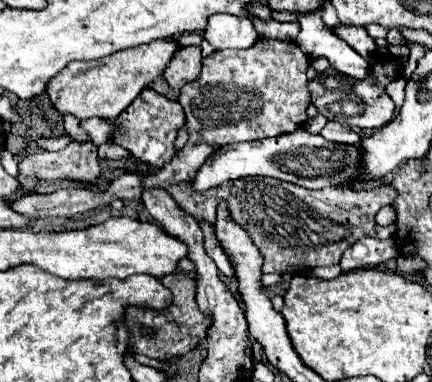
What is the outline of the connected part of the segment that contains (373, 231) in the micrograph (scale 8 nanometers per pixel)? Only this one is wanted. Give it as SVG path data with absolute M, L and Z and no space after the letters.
M240 178L240 180L232 180L228 184L220 184L220 188L210 188L208 192L192 192L192 188L188 188L188 184L192 184L192 182L186 180L184 184L168 186L168 192L180 204L180 208L184 208L196 220L208 220L214 224L218 200L224 198L230 206L230 214L232 214L234 222L238 222L252 236L254 244L262 252L262 256L264 256L262 272L286 274L286 272L304 272L304 270L310 270L316 266L334 266L340 262L342 252L350 244L356 244L356 240L364 238L364 236L386 240L386 238L394 238L394 234L396 234L396 224L378 226L374 220L376 212L382 206L394 204L394 200L396 200L396 190L390 184L374 188L374 190L352 190L350 186L306 190L296 184L288 184L288 182L280 182L280 180Z

